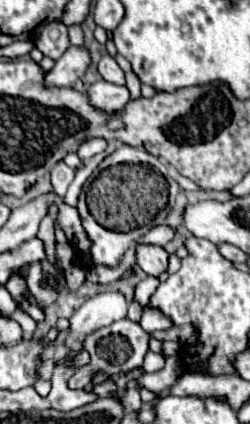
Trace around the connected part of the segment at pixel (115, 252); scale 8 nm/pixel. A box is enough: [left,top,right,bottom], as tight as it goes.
[76,179,138,266]

